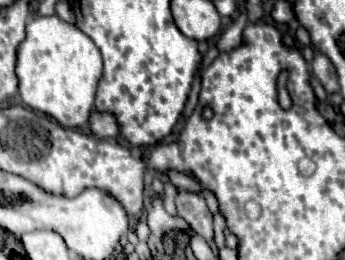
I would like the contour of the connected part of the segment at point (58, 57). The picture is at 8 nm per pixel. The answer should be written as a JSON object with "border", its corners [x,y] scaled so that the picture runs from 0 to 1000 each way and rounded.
{"border":[[[101,62],[78,92],[78,138],[49,185],[55,362],[72,408],[159,454],[188,492],[246,492],[293,300],[287,185],[223,100],[165,62]]]}

